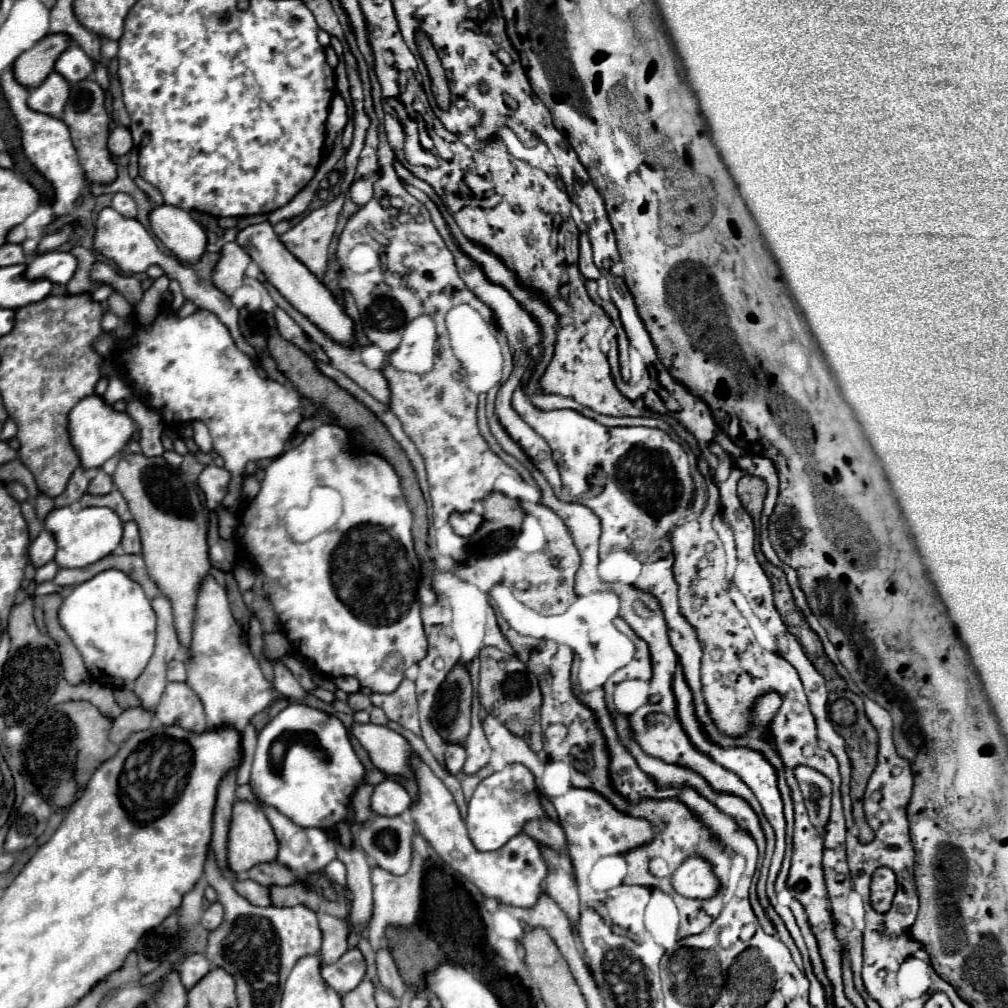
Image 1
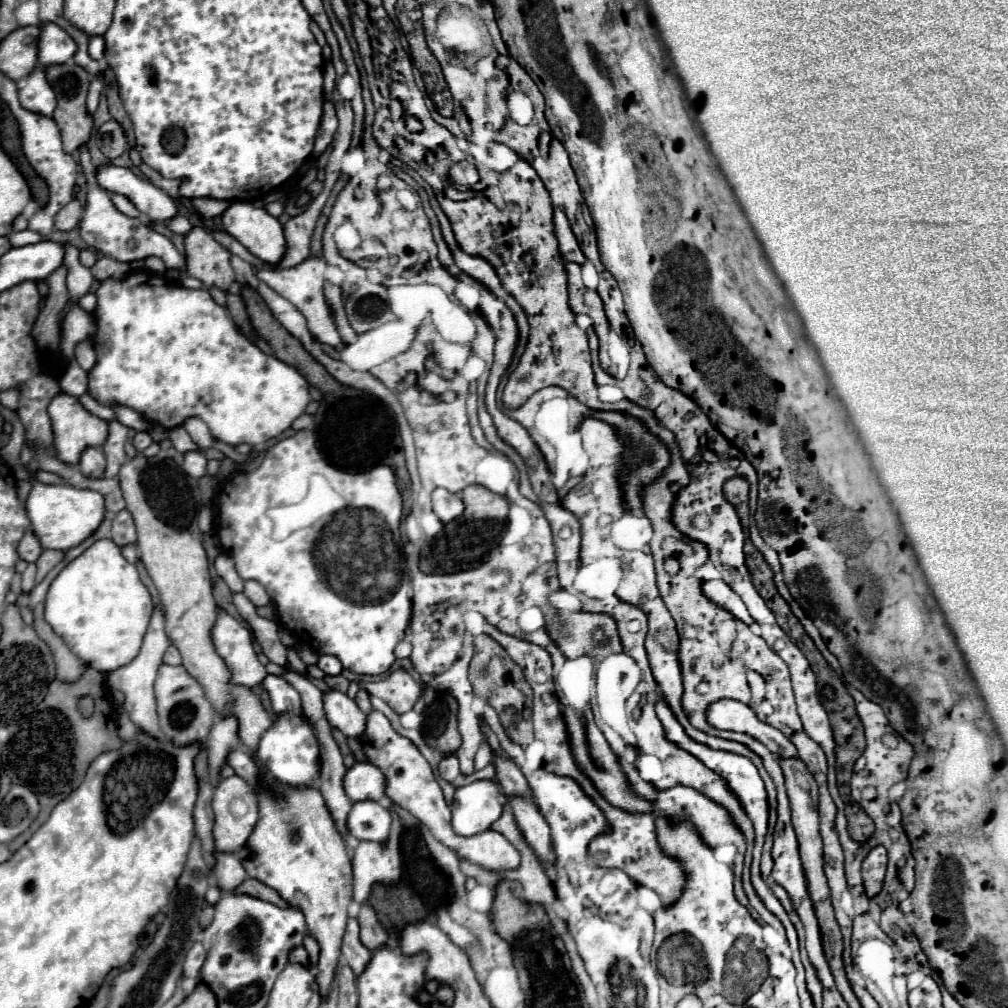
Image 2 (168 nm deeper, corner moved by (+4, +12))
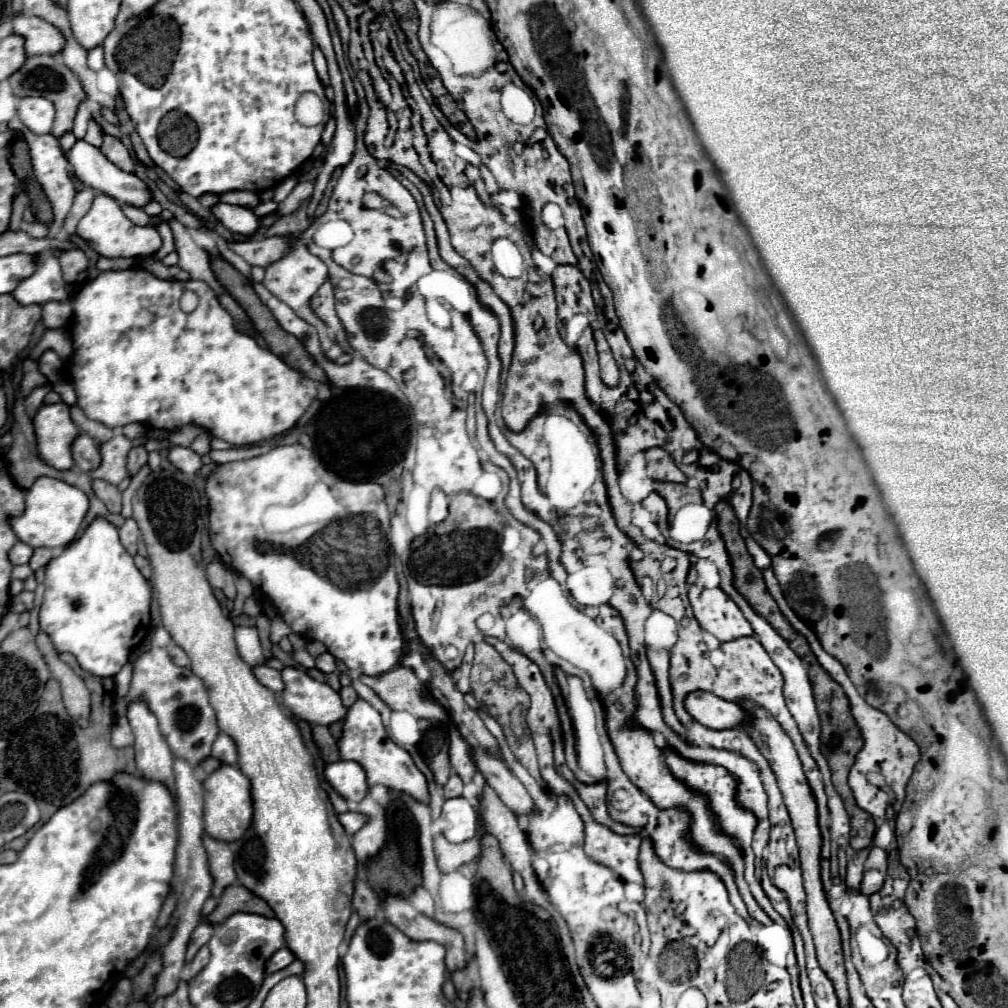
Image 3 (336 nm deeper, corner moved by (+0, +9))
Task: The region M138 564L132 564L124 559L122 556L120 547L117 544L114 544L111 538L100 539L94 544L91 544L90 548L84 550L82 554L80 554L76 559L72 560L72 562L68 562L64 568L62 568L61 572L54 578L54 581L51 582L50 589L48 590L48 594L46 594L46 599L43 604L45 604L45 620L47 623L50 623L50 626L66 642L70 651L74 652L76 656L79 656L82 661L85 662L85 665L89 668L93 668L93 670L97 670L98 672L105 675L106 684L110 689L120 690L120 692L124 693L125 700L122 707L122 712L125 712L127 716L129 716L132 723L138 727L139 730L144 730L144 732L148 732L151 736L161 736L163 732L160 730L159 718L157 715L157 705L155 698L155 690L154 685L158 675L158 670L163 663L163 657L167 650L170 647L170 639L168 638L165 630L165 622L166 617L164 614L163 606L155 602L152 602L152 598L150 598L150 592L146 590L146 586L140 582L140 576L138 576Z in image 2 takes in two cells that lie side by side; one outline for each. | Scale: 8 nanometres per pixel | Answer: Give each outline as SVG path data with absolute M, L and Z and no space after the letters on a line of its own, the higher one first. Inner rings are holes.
M111 538L100 539L68 562L51 582L45 604L45 620L85 665L107 675L126 666L142 649L156 605L140 582L138 564L124 559Z
M156 603L139 654L135 656L134 660L126 664L126 666L122 666L122 668L118 668L105 675L108 688L120 690L120 692L124 693L125 700L122 712L125 712L127 716L129 716L132 723L135 724L139 730L144 730L144 732L148 732L151 736L157 737L163 735L163 732L160 730L157 715L154 685L158 670L163 663L164 654L171 645L170 639L166 634L165 622L166 617L163 606Z

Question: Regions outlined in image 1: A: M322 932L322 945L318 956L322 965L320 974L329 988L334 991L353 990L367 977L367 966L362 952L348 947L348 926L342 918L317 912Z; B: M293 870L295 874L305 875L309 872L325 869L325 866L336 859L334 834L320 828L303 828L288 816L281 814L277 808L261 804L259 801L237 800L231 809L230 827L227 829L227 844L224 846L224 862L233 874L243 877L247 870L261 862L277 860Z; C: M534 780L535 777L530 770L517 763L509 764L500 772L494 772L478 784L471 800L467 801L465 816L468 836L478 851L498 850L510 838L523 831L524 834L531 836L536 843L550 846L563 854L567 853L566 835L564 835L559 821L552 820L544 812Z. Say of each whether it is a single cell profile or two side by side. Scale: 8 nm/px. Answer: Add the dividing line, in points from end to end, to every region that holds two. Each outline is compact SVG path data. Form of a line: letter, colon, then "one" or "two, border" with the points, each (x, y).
A: two, border (348, 948), (333, 963), (324, 963), (322, 965)
B: two, border (256, 801), (273, 830), (277, 842), (277, 858)
C: two, border (546, 815), (528, 820), (522, 826), (523, 830)

